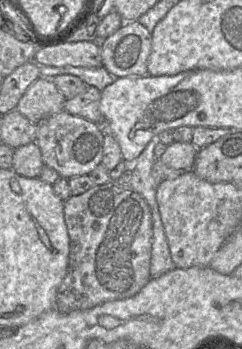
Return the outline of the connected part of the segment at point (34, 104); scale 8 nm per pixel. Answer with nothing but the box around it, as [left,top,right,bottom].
[16,77,64,124]

